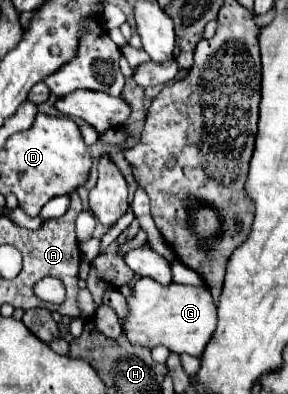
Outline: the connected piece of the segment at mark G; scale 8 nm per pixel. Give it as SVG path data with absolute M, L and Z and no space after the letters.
M138 277L126 297L128 315L122 319L122 329L132 345L154 349L164 345L172 353L188 353L200 357L216 329L216 305L206 287L160 285L150 277Z

